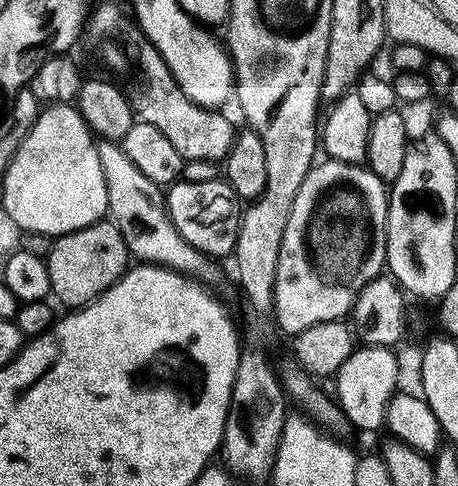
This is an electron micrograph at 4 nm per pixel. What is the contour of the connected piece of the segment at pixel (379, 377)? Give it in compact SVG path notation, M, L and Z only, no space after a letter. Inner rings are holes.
M374 344L362 345L339 368L335 379L337 394L335 401L345 413L345 421L351 427L362 426L365 430L377 430L391 414L391 407L399 393L399 374L401 358L390 347ZM389 414L389 415L388 415Z

